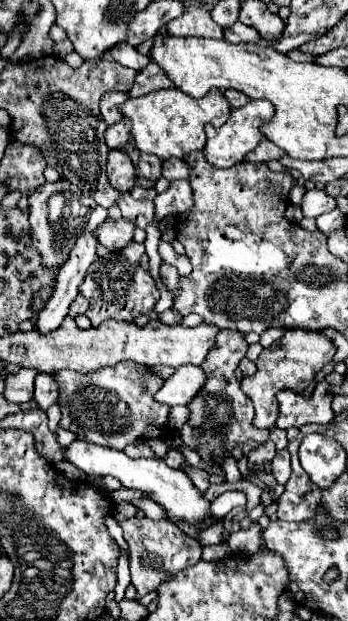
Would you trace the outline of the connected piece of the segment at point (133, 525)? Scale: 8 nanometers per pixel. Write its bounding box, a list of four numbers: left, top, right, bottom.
[120,518,200,598]

